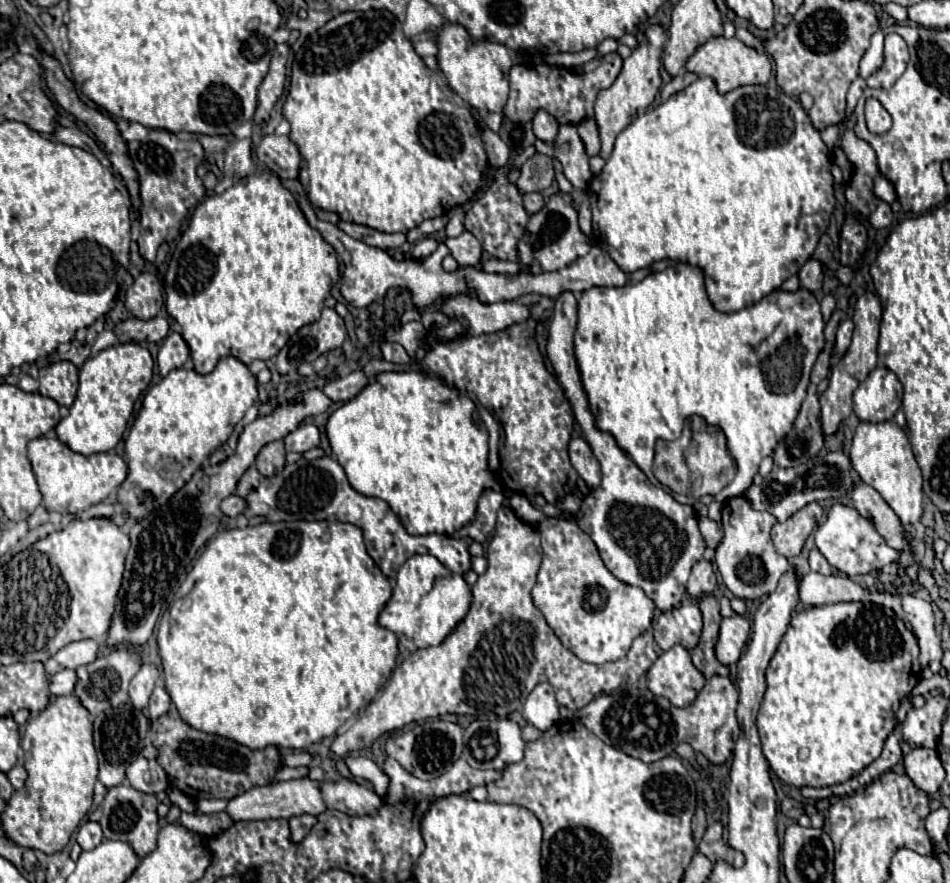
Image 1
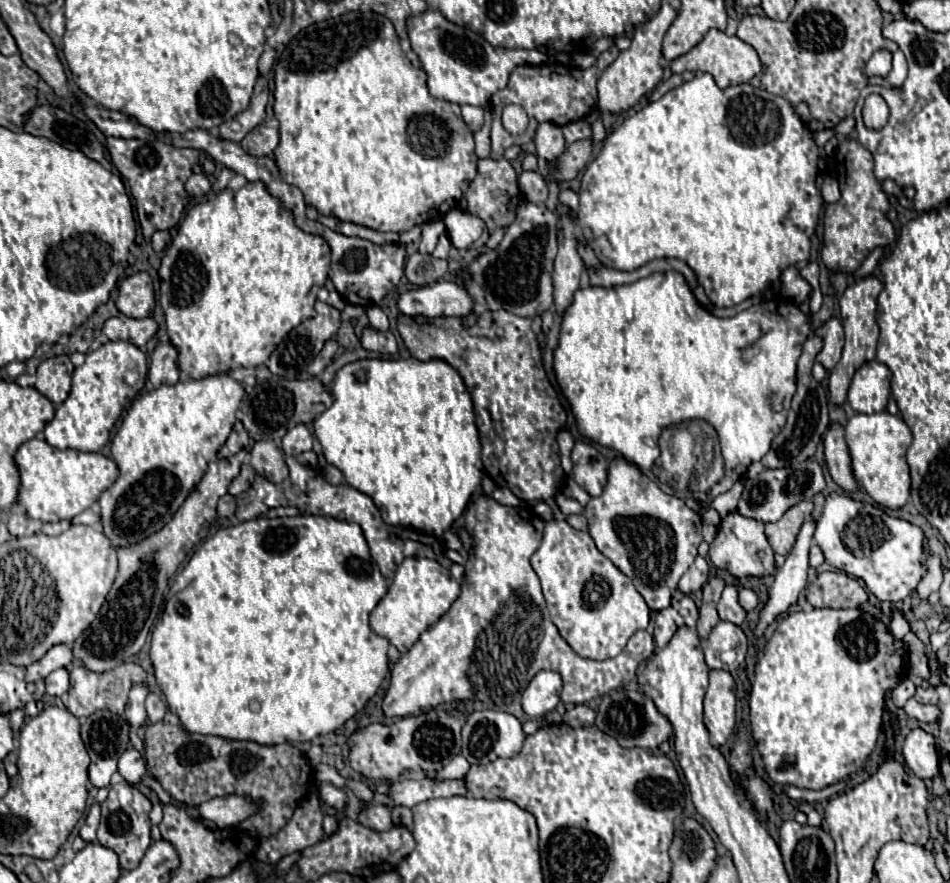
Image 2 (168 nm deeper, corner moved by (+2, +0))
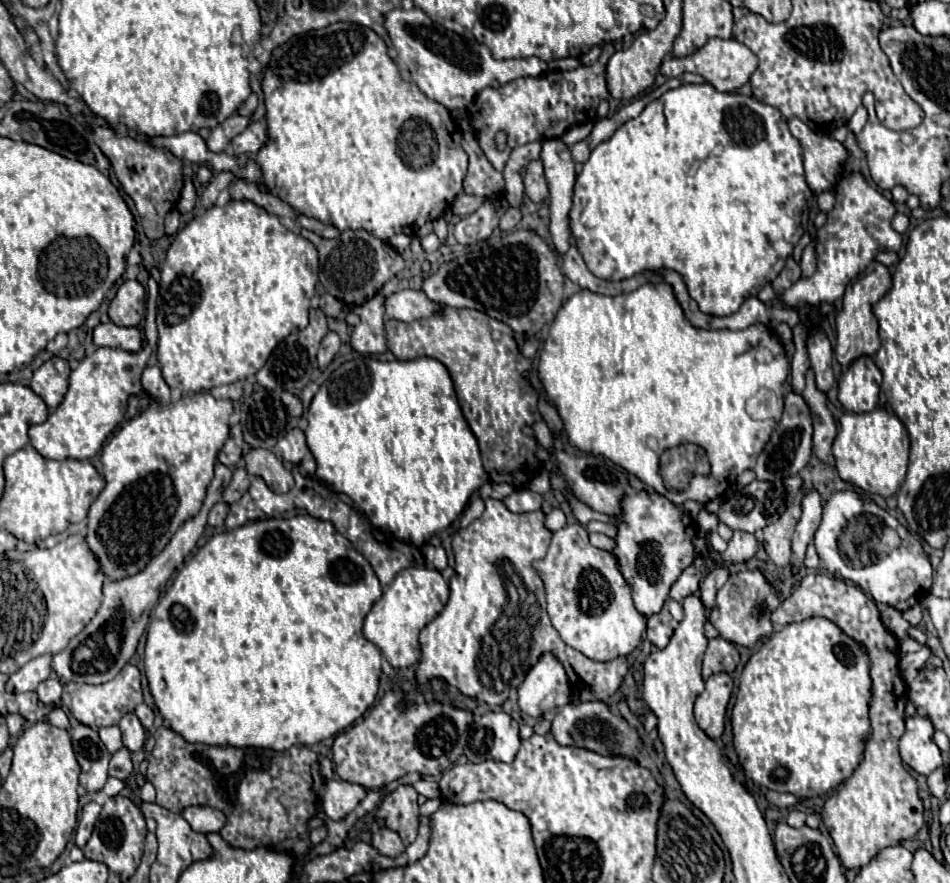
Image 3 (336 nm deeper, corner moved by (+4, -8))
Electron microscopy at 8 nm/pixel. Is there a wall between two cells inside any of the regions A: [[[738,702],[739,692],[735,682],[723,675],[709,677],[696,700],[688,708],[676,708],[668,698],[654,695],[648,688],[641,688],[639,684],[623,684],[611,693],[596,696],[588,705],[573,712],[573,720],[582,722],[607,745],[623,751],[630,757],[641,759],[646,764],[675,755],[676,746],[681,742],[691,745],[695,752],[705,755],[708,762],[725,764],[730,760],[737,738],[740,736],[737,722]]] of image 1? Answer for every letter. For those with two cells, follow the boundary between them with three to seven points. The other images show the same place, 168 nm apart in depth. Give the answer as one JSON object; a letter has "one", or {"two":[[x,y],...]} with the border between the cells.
{"A":"one"}

